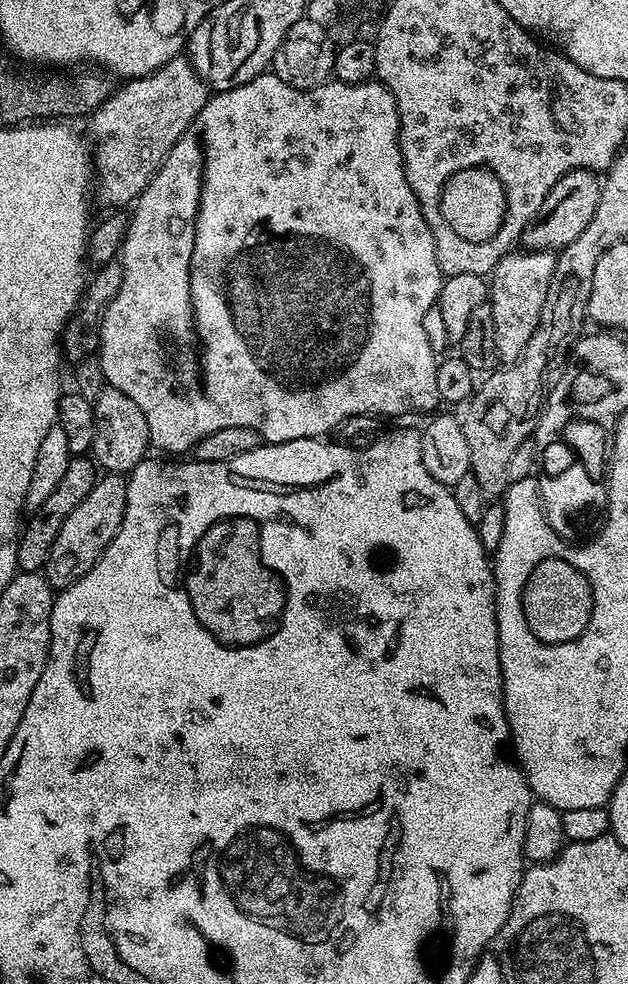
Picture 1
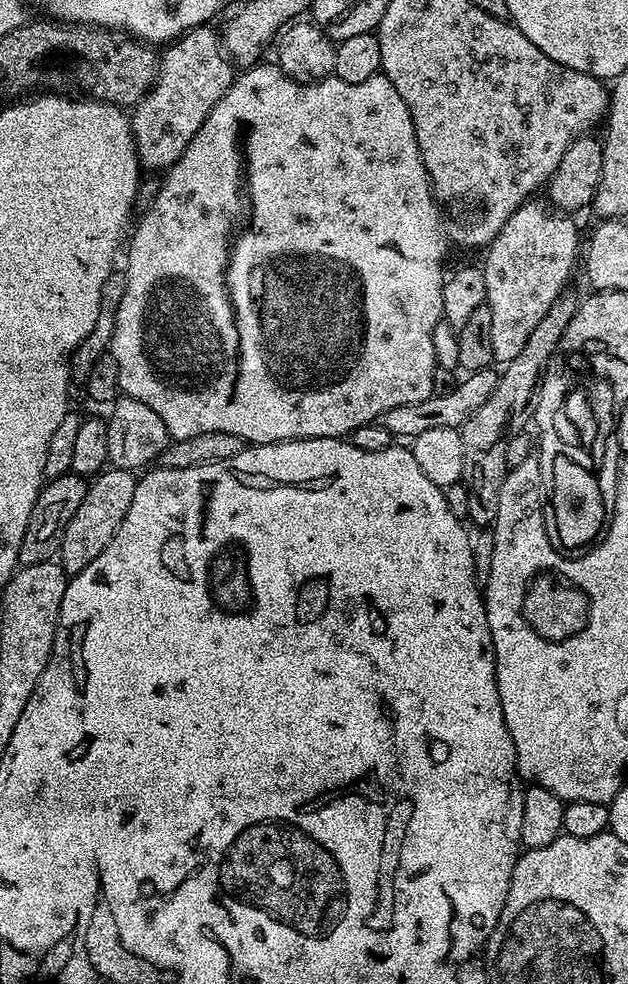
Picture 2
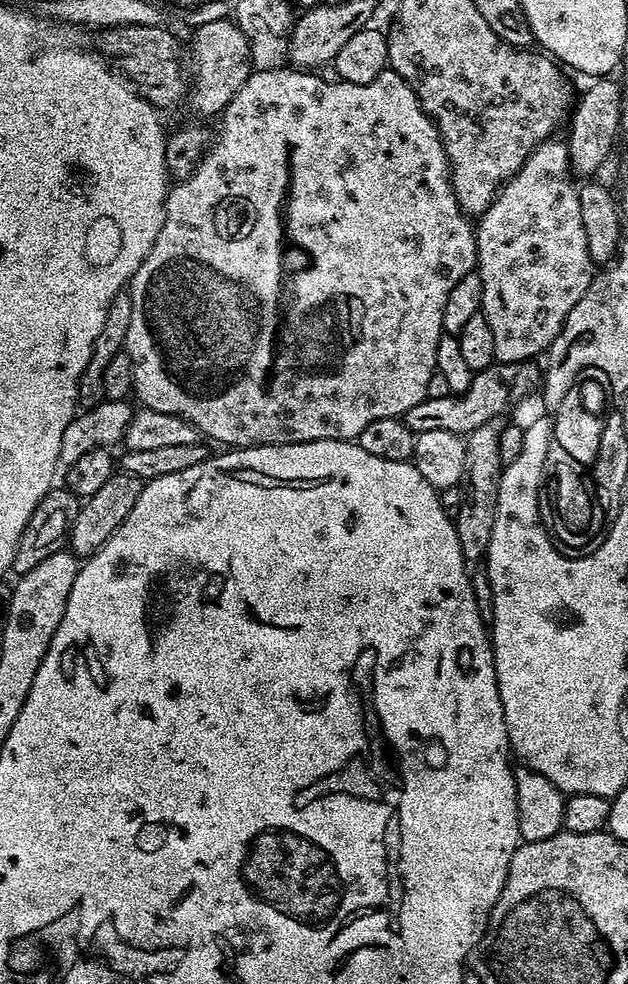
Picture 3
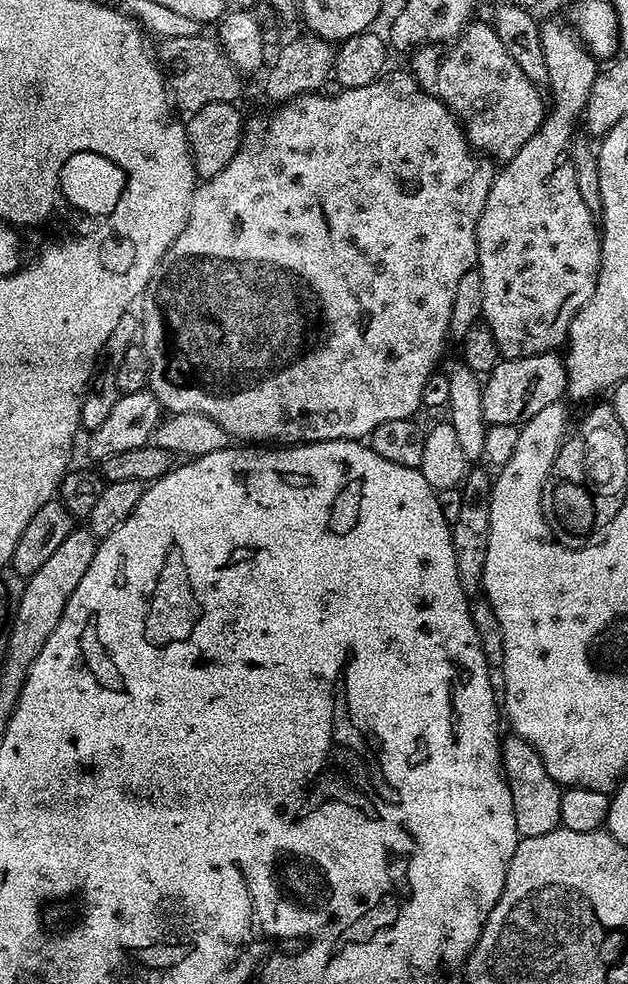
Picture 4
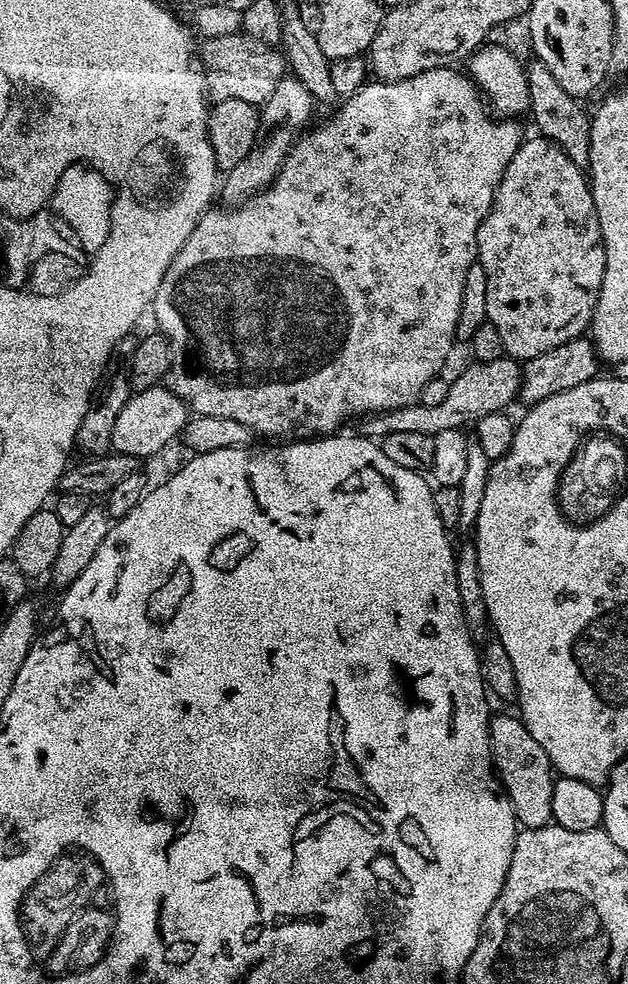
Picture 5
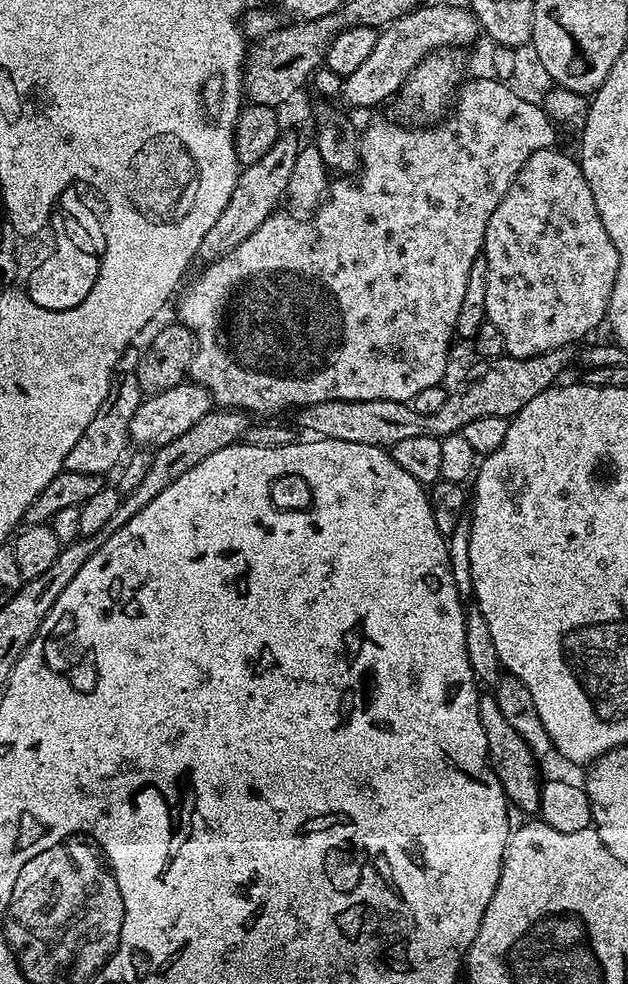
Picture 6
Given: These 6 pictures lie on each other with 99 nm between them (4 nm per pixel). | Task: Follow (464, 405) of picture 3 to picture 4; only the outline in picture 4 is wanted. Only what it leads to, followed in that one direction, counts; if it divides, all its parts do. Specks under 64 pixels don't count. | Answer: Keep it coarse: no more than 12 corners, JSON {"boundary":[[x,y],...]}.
{"boundary":[[559,351],[501,358],[484,423],[520,426],[568,390]]}

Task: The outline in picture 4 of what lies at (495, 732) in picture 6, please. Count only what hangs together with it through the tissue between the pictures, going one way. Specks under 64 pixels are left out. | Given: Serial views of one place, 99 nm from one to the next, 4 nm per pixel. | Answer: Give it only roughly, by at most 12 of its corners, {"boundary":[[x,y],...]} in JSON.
{"boundary":[[521,736],[502,740],[517,837],[559,828],[562,785]]}

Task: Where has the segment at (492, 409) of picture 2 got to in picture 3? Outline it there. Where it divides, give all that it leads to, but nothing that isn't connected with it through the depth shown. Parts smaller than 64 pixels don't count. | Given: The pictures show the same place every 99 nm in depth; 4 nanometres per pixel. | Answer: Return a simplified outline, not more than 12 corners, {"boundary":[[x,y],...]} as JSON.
{"boundary":[[499,419],[466,436],[454,523],[468,562],[490,546],[502,471]]}

